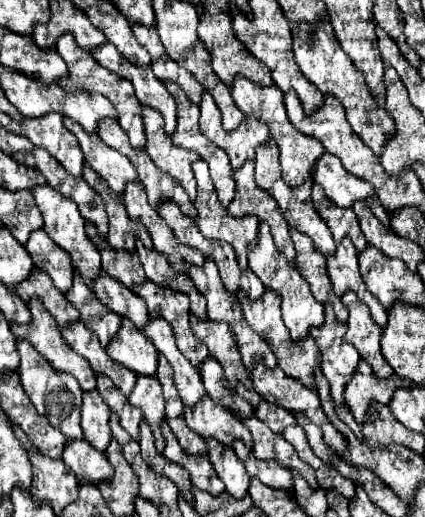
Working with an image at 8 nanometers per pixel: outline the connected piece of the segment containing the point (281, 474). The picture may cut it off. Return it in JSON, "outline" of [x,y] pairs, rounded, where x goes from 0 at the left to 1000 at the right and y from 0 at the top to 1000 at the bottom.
{"outline":[[[548,855],[548,870],[572,890],[586,921],[605,921],[624,940],[652,944],[652,948],[689,948],[689,925],[685,909],[671,909],[656,894],[614,894],[609,886],[595,886],[595,874],[572,855]]]}

